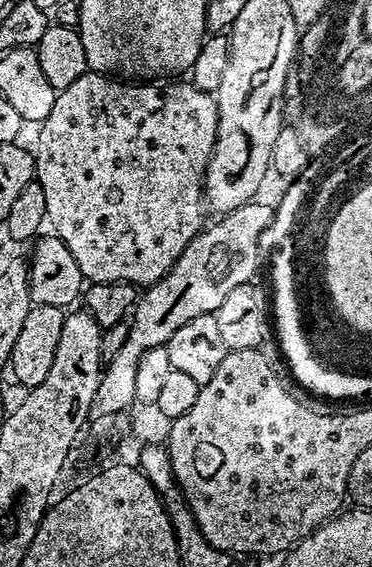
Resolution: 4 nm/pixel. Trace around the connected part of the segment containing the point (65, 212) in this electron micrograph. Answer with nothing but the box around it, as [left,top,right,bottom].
[34,71,218,287]

